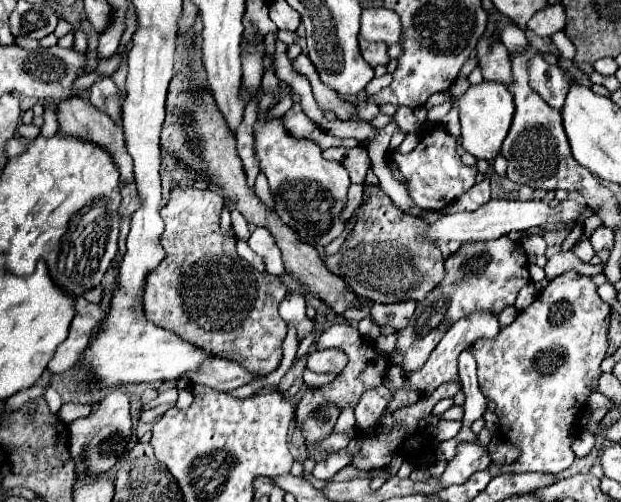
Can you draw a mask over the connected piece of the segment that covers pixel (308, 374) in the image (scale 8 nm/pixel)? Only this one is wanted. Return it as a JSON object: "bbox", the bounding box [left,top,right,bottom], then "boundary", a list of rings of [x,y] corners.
{"bbox":[303,368,337,387],"boundary":[[[306,368],[303,372],[303,380],[306,384],[320,387],[332,382],[337,376],[333,373],[316,374]]]}

